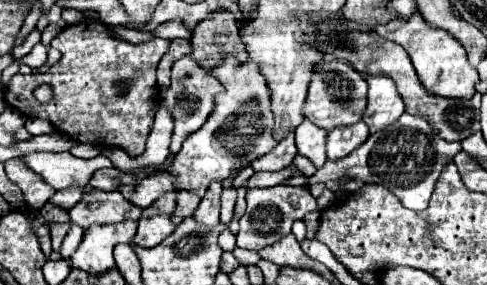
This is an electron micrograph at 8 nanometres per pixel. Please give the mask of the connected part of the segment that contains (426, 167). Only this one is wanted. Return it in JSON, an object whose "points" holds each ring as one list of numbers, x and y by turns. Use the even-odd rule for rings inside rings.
{"points":[[404,112,394,124,376,134,370,134,368,140,344,160,328,160,320,170,316,170,312,178,308,178,308,186,318,182,324,184,328,180,340,180,344,176,362,178,366,184,388,186,390,192,394,192,406,208,424,210,428,206,442,166,448,164,460,150,460,142,444,142,438,134,434,134,424,118]]}

